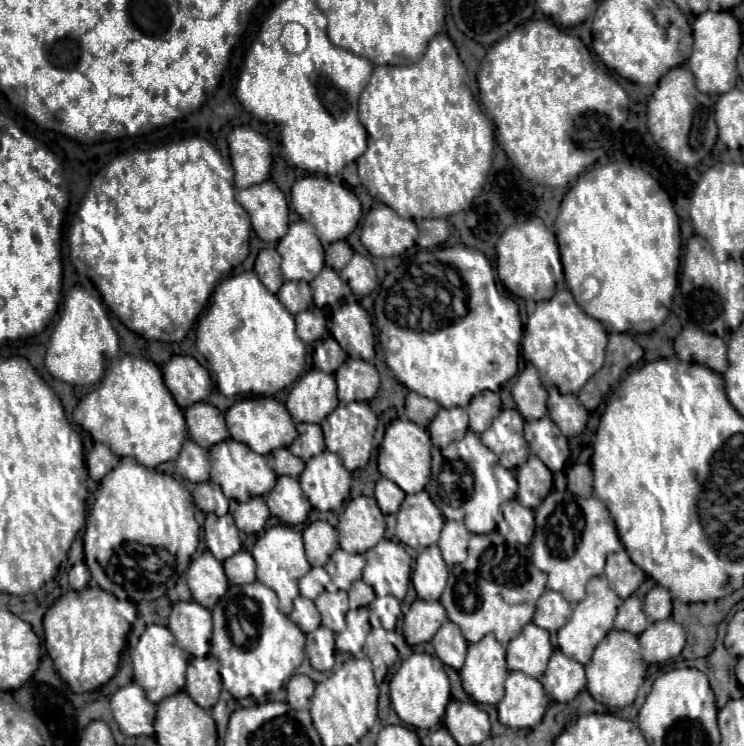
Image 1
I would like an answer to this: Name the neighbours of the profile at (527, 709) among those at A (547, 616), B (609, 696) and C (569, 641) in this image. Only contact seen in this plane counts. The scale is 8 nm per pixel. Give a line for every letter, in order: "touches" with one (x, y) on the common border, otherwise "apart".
A: apart
B: apart
C: apart

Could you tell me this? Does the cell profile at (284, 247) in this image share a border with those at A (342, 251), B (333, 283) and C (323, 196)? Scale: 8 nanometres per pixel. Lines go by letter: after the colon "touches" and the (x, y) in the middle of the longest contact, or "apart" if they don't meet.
A: touches (323, 258)
B: touches (318, 273)
C: touches (315, 232)

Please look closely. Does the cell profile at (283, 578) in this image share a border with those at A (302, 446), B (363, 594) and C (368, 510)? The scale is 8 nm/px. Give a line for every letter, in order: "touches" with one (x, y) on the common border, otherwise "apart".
A: apart
B: apart
C: apart

